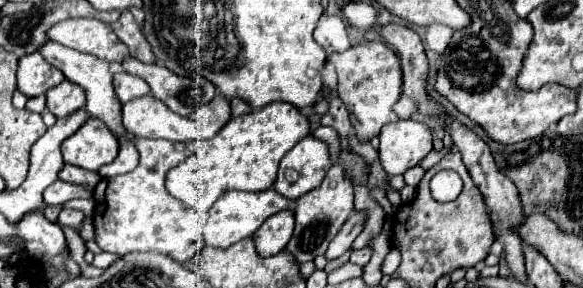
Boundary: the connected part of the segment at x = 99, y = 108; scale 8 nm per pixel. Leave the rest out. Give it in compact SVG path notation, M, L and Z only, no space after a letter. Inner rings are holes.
M51 39L45 41L45 43L39 47L39 53L41 53L41 57L43 57L47 63L51 63L51 65L55 65L59 71L63 71L63 75L65 75L69 81L73 81L73 83L77 83L77 85L81 85L81 87L85 89L85 93L87 93L87 105L85 105L85 109L91 113L91 117L103 119L103 121L107 123L107 127L111 127L117 137L119 137L119 135L125 135L125 129L121 127L121 103L119 103L119 99L117 99L117 95L115 95L115 91L113 91L113 75L111 75L111 71L109 71L109 63L107 63L107 61L95 59L95 57L85 55L85 53L81 53L81 51L67 49L67 47L63 47L63 45L59 45L59 43L51 41Z

